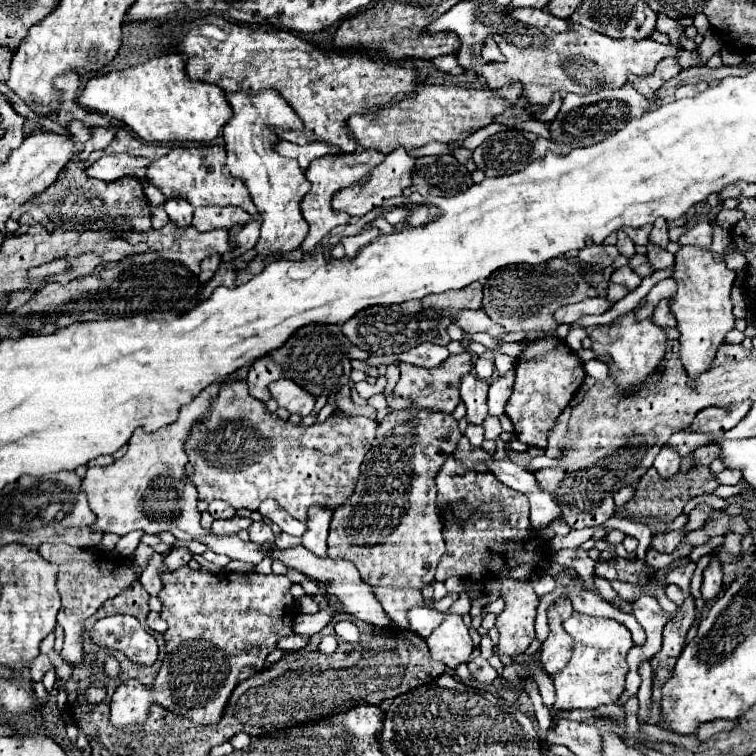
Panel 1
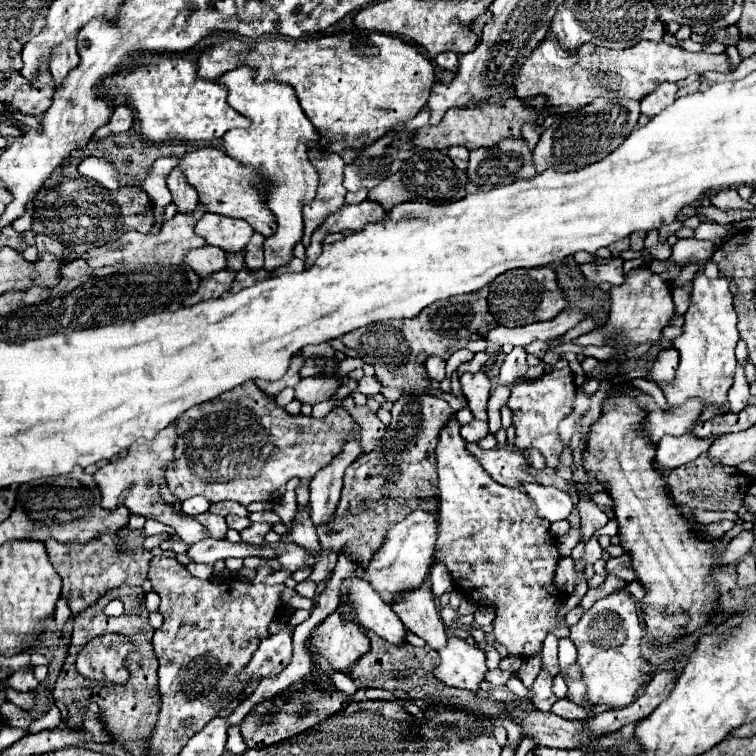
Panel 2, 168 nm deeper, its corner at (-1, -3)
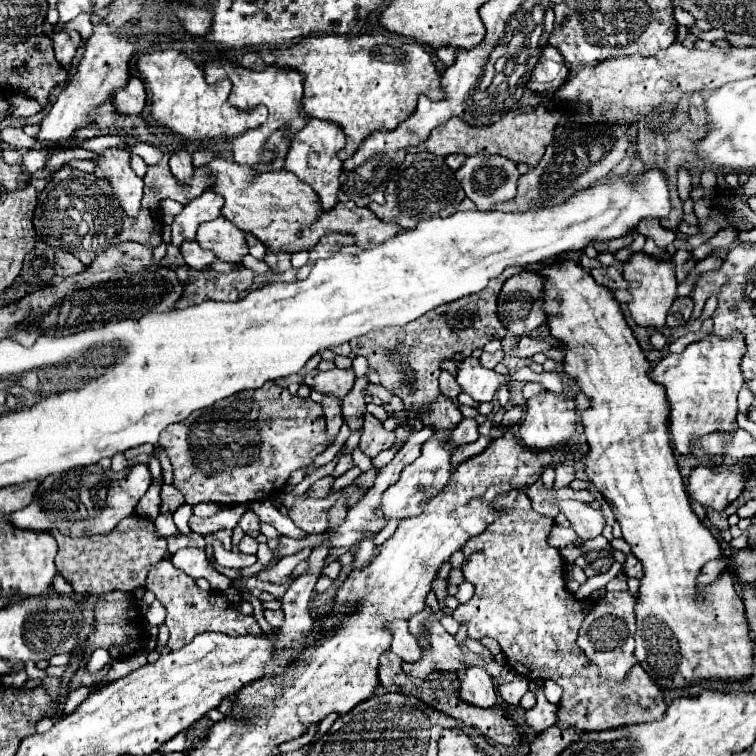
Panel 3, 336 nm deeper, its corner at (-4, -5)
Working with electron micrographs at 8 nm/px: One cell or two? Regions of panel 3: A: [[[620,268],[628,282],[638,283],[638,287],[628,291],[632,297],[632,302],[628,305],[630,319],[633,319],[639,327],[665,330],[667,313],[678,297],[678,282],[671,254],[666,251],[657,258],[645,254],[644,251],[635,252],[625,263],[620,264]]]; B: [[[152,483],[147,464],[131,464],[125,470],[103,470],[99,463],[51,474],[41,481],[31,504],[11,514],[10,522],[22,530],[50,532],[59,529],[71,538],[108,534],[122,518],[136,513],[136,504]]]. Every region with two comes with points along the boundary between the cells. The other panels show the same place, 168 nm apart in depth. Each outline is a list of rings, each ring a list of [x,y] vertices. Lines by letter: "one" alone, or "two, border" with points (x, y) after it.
A: one
B: one

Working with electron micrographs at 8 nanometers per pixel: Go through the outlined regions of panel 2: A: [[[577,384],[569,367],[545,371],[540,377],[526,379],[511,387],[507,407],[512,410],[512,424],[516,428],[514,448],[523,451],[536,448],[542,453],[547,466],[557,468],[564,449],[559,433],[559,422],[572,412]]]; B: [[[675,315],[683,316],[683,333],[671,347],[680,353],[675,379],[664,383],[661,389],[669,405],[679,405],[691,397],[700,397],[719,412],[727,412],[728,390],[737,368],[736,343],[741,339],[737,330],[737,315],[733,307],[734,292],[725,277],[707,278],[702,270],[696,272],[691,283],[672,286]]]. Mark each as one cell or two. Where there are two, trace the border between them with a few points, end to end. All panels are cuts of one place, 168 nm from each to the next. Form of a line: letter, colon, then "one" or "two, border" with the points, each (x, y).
A: one
B: two, border (691, 283), (688, 293), (688, 306), (683, 315)

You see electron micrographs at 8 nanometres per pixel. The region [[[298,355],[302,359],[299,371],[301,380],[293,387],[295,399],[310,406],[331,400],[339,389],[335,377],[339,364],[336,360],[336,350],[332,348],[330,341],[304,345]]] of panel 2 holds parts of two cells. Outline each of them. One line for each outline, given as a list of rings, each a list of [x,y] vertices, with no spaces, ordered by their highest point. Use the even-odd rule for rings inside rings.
[[[330,341],[304,345],[298,355],[302,359],[301,370],[299,371],[301,378],[331,379],[331,377],[335,377],[339,364],[336,360],[336,350],[332,348]]]
[[[309,377],[301,378],[293,389],[298,402],[315,406],[319,402],[331,400],[330,398],[339,389],[339,384],[336,377],[331,377],[331,379]]]

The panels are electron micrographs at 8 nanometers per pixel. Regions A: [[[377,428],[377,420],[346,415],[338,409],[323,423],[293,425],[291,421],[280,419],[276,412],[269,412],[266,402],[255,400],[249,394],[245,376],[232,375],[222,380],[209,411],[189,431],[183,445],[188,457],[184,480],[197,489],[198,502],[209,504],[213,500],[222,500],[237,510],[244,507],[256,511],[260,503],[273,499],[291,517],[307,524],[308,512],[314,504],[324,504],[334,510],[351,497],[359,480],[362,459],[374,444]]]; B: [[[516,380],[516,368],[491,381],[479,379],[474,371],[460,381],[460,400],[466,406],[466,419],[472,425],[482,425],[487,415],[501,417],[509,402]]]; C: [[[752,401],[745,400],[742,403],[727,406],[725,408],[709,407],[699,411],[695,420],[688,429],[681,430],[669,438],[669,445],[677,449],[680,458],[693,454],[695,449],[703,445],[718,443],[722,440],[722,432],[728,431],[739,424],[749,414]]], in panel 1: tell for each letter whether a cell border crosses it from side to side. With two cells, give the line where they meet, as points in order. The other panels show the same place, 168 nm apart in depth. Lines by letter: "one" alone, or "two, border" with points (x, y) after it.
A: one
B: two, border (490, 381), (486, 400), (488, 413)
C: one

